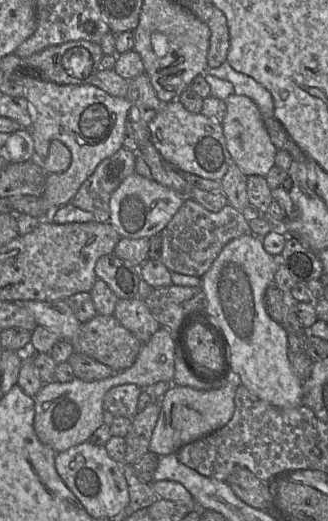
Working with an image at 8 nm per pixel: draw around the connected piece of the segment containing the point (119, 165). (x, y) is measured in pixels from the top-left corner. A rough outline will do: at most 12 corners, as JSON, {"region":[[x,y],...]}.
{"region":[[136,152],[102,160],[70,203],[109,222],[111,194],[135,173]]}

